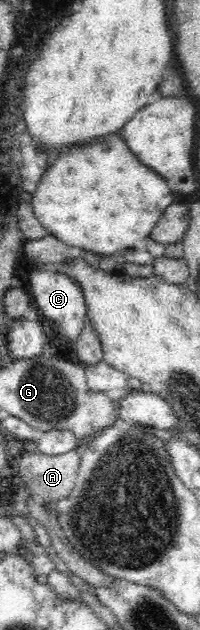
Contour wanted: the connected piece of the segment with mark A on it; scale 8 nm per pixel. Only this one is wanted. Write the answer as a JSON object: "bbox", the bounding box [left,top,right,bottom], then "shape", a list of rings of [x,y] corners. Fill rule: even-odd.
{"bbox":[19,450,79,506],"shape":[[[39,450],[23,453],[19,476],[31,491],[29,497],[46,506],[71,495],[78,478],[79,452],[74,450],[57,456]]]}

